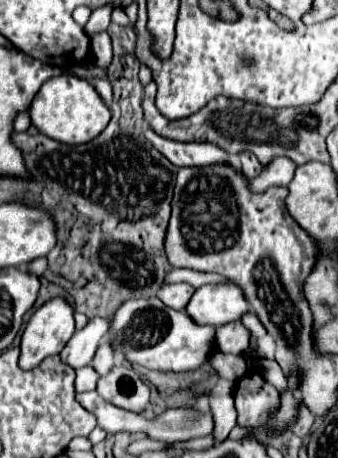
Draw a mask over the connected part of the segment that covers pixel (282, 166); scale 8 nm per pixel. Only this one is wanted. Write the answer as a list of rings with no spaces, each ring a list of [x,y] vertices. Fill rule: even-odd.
[[[276,158],[270,166],[262,170],[262,174],[254,180],[250,180],[252,190],[266,190],[268,186],[288,186],[290,178],[294,178],[294,164],[290,164],[288,158]]]

